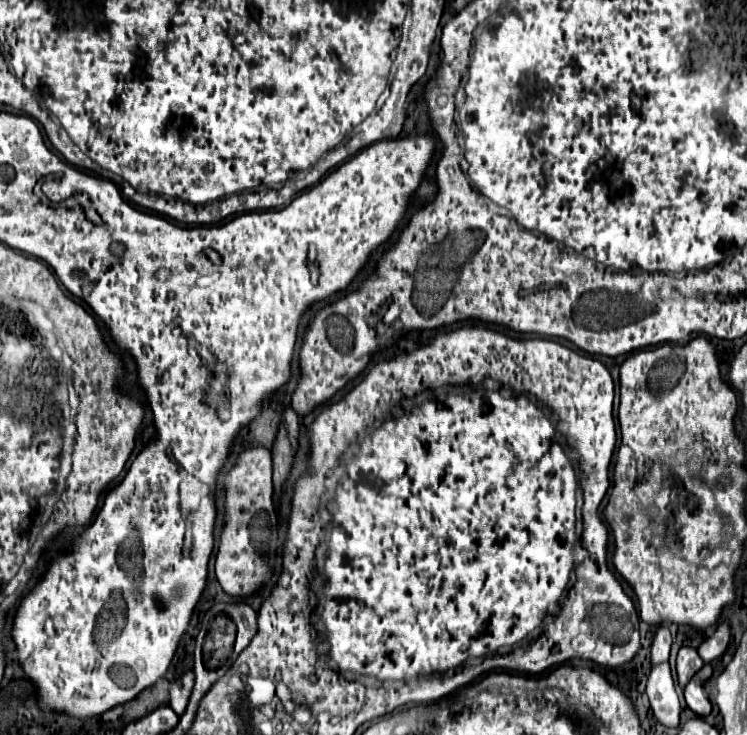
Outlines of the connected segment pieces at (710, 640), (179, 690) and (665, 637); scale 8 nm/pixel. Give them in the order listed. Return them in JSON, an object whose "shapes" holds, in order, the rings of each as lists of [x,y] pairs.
{"shapes":[[[[723,623],[699,645],[697,651],[705,663],[711,663],[725,653],[727,645],[729,645],[729,625]]],[[[193,671],[185,673],[177,683],[171,685],[171,709],[181,717],[181,713],[185,713],[185,707],[189,703],[189,697],[191,697],[191,691],[193,691],[193,685],[195,685],[195,675]]],[[[663,625],[663,627],[659,627],[659,631],[653,639],[653,645],[651,645],[651,663],[659,665],[659,663],[667,661],[669,649],[671,649],[671,635],[669,635],[669,629]]]]}

